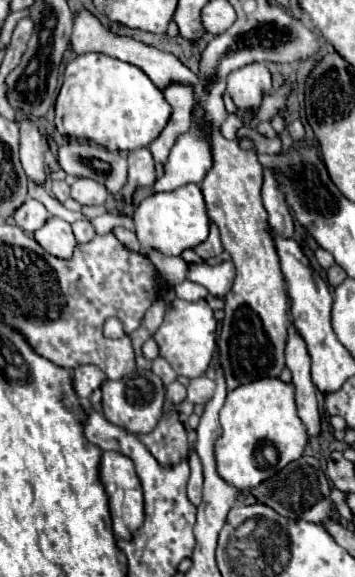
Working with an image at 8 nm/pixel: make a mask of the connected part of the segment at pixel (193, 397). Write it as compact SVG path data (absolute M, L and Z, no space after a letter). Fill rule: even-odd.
M198 376L194 380L190 380L188 386L188 400L194 404L206 404L208 400L212 400L214 396L214 380L210 380L208 376Z

